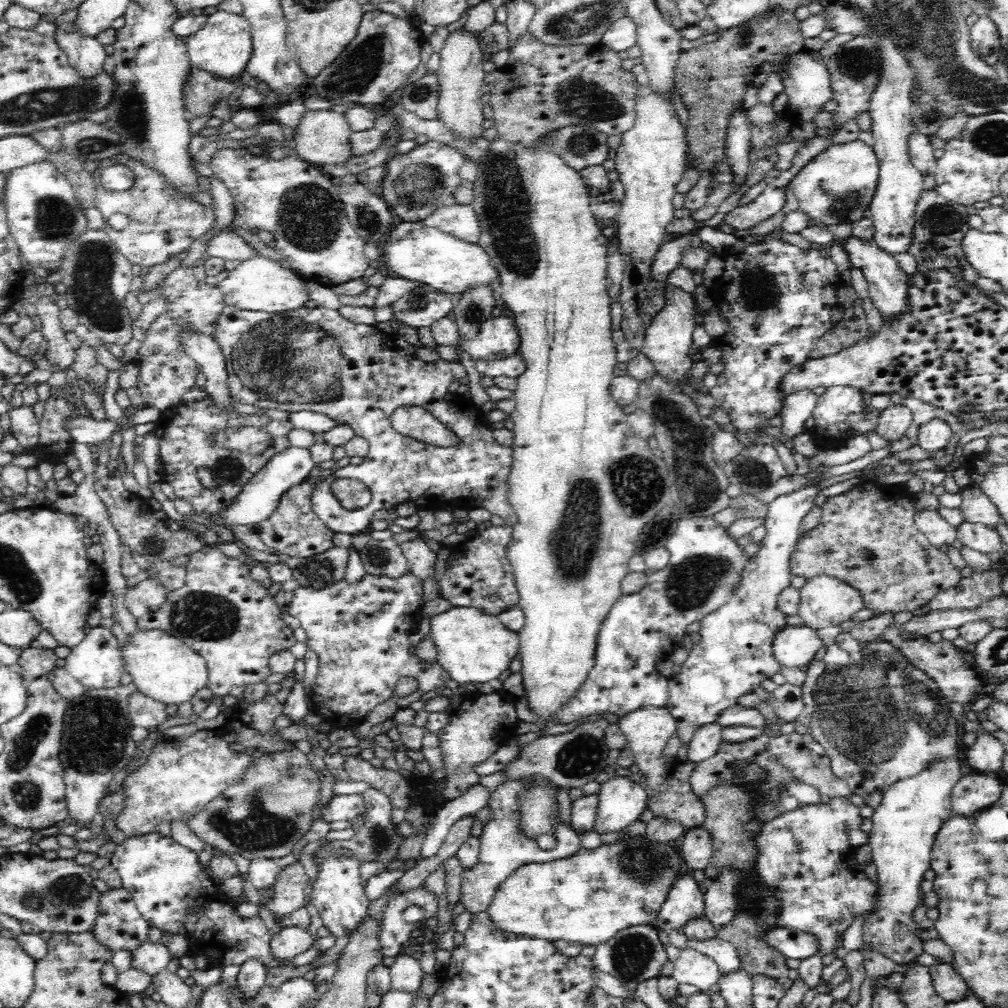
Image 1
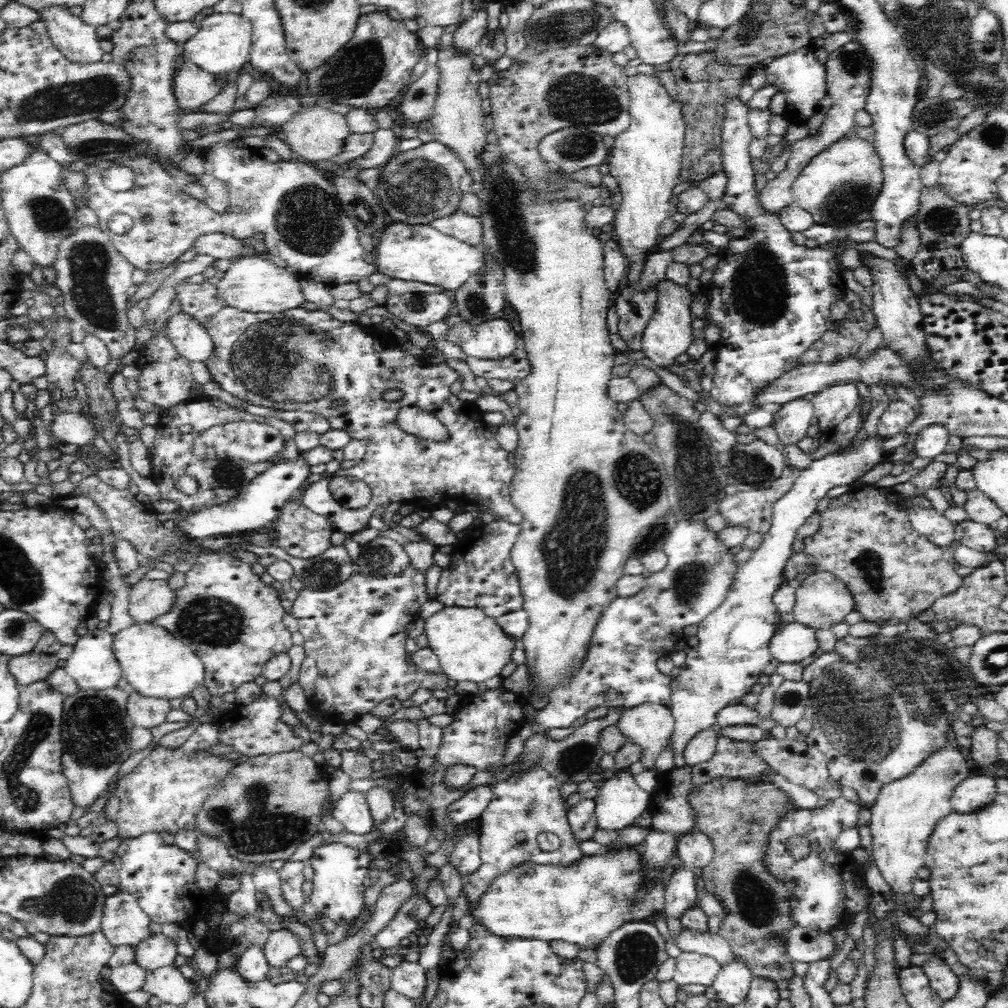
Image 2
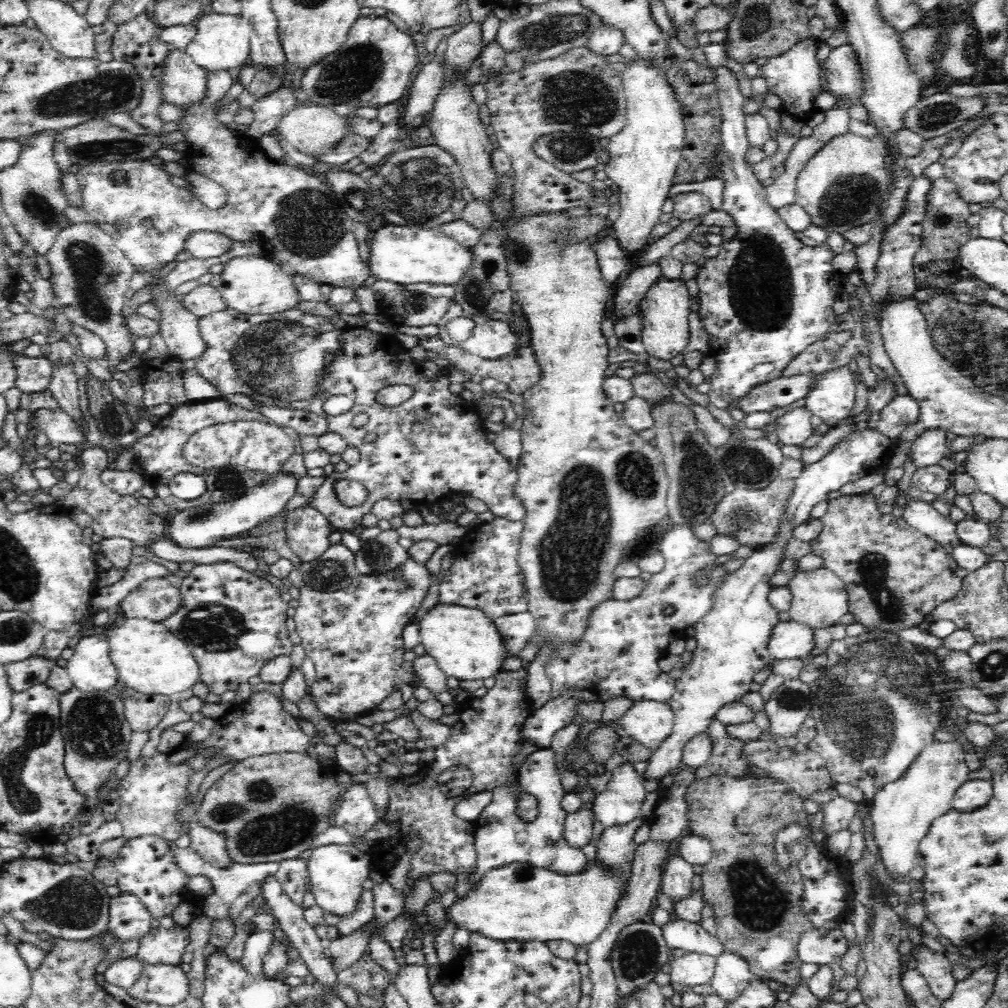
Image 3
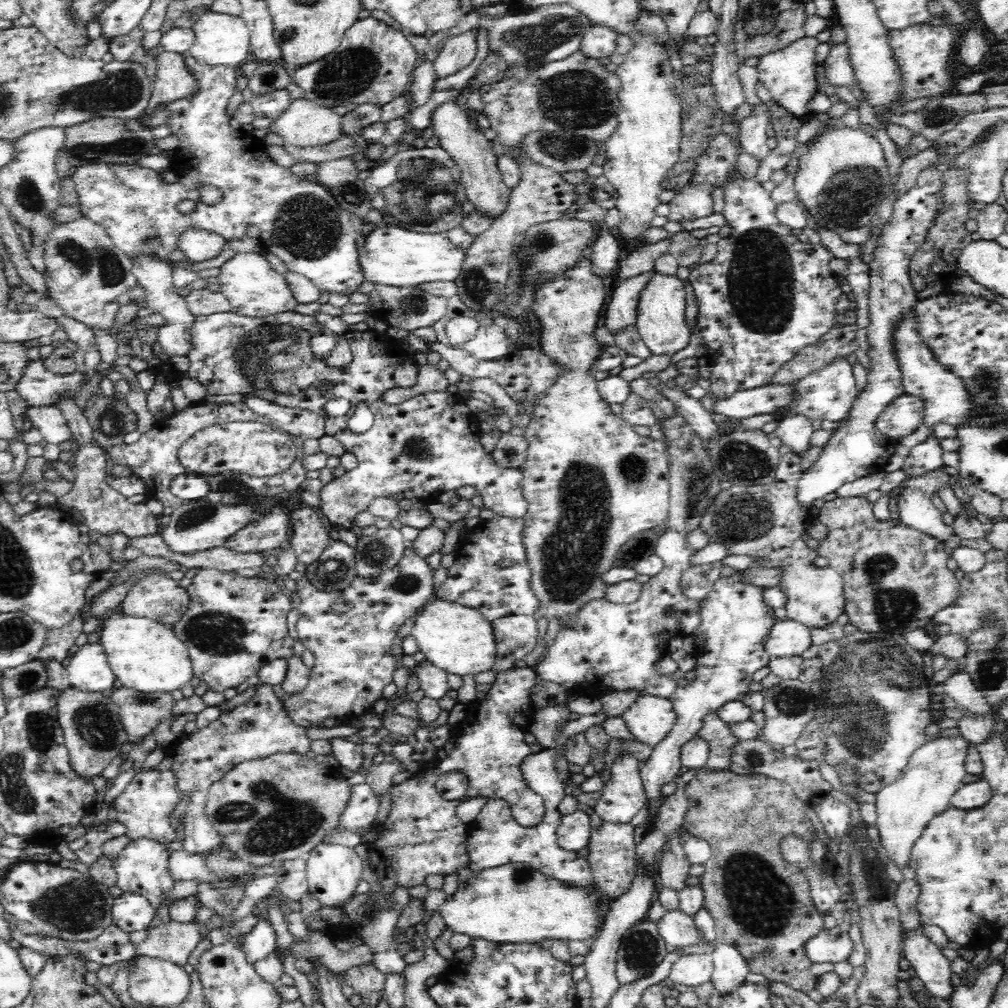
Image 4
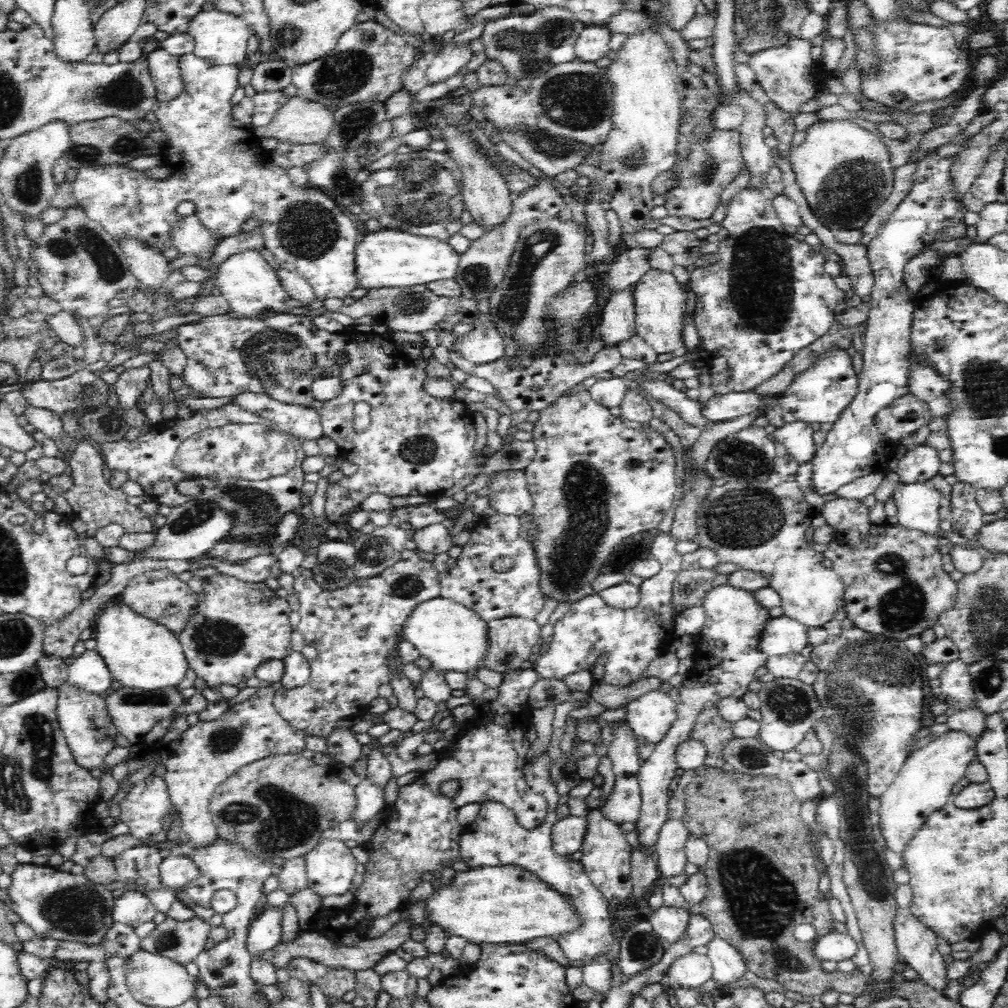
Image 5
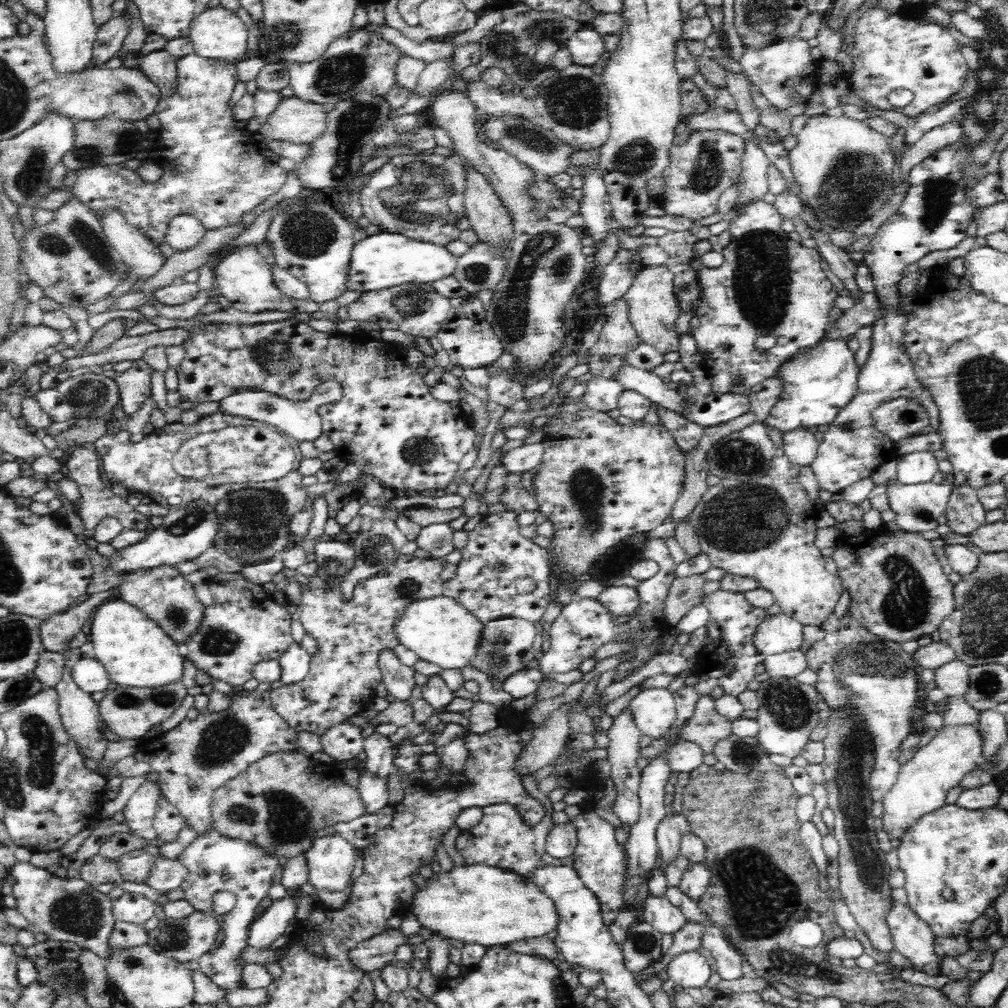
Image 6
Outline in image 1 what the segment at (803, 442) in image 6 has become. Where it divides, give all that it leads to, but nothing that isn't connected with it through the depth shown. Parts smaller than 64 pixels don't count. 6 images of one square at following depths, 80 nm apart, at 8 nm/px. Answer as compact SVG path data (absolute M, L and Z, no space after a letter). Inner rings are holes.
M810 390L786 396L782 402L782 408L778 412L783 419L783 424L780 426L782 435L788 439L794 439L796 436L808 432L804 422L810 418L816 403L817 396Z

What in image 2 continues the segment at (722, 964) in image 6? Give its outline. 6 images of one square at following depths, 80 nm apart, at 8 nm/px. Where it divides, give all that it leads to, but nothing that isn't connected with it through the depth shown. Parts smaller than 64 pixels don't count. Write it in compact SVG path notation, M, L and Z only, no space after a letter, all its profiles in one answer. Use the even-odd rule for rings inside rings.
M736 959L735 962L720 968L711 986L722 1002L735 1007L748 997L752 978L751 970Z

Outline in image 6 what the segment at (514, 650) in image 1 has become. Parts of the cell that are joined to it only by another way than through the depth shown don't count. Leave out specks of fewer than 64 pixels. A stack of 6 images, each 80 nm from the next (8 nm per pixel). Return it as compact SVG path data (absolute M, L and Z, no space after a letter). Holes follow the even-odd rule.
M436 595L434 598L410 602L397 616L392 630L396 633L396 640L416 653L420 659L438 664L444 670L464 670L476 656L484 623L454 598Z

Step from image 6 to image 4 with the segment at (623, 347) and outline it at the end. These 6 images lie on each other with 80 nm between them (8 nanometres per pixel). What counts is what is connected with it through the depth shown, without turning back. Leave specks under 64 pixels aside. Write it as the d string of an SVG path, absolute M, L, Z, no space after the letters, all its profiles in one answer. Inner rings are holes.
M654 268L648 272L634 276L625 281L616 282L617 286L611 292L612 299L607 306L604 326L616 336L620 330L635 324L637 321L637 302L640 292L648 278L652 278Z

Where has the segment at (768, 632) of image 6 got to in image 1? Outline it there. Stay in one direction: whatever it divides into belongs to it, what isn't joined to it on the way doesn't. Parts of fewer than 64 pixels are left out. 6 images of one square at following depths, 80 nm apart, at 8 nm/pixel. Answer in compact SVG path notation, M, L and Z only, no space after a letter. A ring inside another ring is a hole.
M788 625L777 631L772 650L781 667L800 668L814 660L822 646L817 629L806 625Z

